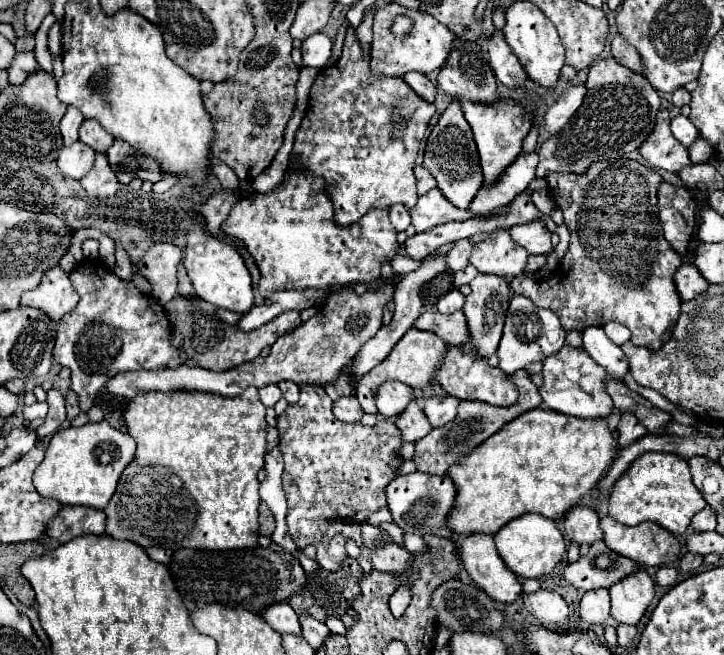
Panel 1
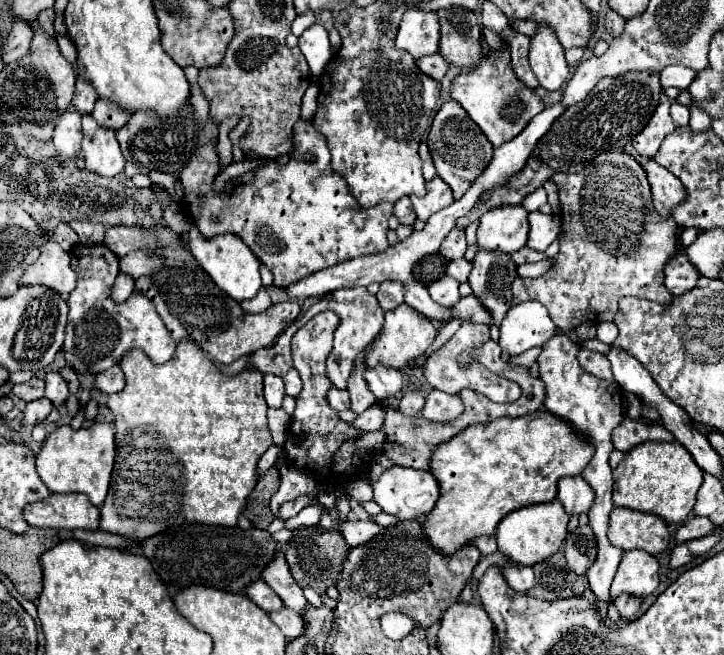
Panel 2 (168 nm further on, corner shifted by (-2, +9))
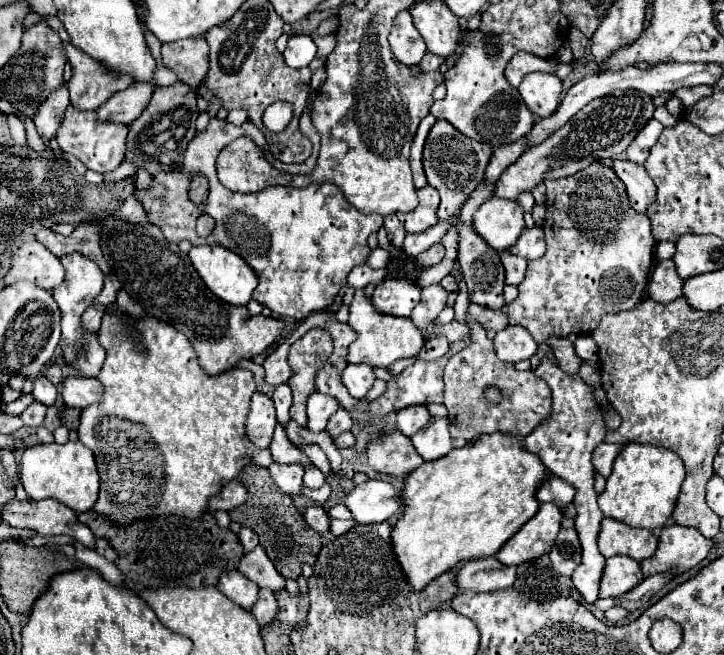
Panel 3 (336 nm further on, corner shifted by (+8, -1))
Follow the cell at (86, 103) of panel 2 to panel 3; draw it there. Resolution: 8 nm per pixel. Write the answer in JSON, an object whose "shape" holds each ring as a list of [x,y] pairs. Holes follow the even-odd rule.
{"shape":[[[63,43],[67,61],[73,67],[73,77],[67,87],[71,93],[71,105],[79,109],[95,109],[101,107],[111,95],[127,89],[133,79],[129,75],[113,75],[105,71],[97,59],[91,59],[81,49],[75,49],[71,43]]]}

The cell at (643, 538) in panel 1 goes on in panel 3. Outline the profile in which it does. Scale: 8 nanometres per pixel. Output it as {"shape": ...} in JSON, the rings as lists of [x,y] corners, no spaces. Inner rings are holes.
{"shape":[[[603,519],[599,529],[599,551],[603,557],[627,555],[643,561],[657,549],[657,537],[649,529],[633,529],[621,521]]]}

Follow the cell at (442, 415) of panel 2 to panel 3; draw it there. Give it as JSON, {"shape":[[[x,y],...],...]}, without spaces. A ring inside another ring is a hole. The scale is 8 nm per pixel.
{"shape":[[[433,417],[427,427],[423,427],[417,435],[411,437],[415,451],[423,457],[423,461],[435,461],[447,455],[453,445],[449,437],[449,419]]]}

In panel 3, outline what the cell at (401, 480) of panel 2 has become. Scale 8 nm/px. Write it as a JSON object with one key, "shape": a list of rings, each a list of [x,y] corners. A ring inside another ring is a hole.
{"shape":[[[369,479],[361,485],[355,485],[345,497],[343,503],[353,513],[357,523],[383,523],[389,517],[397,515],[403,507],[401,497],[395,493],[391,483]]]}

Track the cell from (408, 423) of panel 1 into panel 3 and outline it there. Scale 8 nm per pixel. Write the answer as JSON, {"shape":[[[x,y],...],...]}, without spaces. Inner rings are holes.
{"shape":[[[413,405],[413,407],[405,407],[405,409],[397,411],[399,431],[407,437],[417,433],[421,427],[425,427],[425,423],[429,423],[429,419],[431,419],[431,413],[427,411],[425,405]]]}

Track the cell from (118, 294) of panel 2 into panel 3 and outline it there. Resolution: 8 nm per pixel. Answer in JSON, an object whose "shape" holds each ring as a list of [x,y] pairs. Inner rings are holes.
{"shape":[[[93,305],[83,313],[81,317],[81,325],[87,329],[87,331],[93,331],[97,333],[99,327],[101,327],[101,317],[105,315],[105,309],[95,309]]]}

